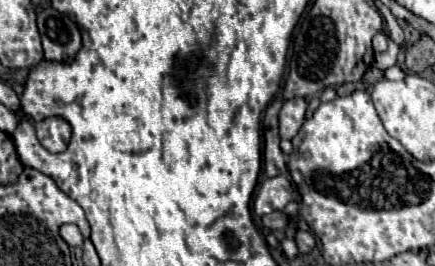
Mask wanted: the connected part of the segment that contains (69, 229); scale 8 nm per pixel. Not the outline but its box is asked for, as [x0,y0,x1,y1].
[59,224,83,246]

